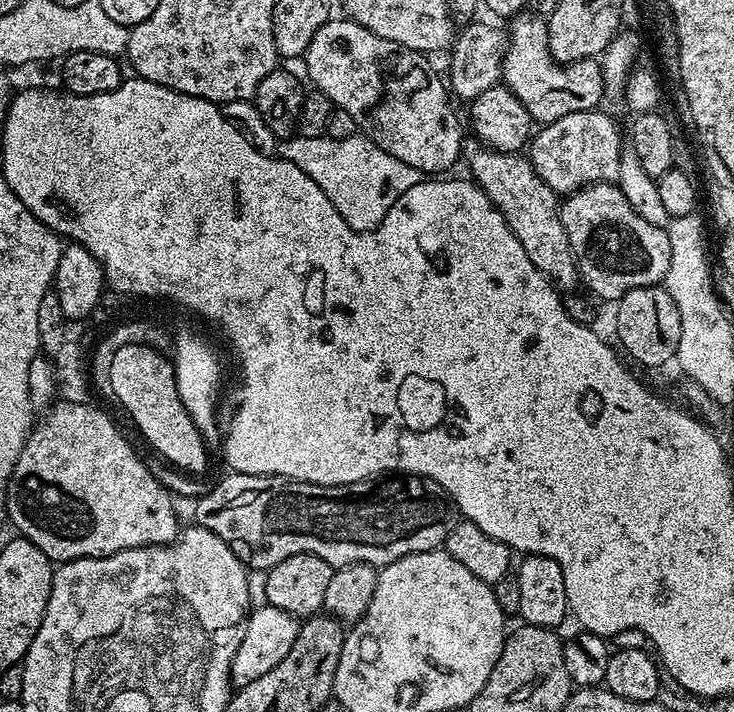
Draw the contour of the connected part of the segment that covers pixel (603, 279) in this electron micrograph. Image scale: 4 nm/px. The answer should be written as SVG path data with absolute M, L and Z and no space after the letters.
M615 183L610 184L589 184L588 187L580 189L578 192L571 193L567 197L568 201L560 204L560 217L562 218L562 226L566 226L566 238L570 238L570 246L572 253L576 259L576 266L580 270L580 279L596 296L601 296L604 300L615 302L621 296L625 296L630 290L641 288L642 286L654 286L660 284L664 279L664 275L670 269L670 238L667 237L665 229L658 226L650 226L650 222L646 222L646 218L642 218L638 214L638 210L634 210L634 206L630 206L630 202L626 202L626 194L622 194L622 190Z

